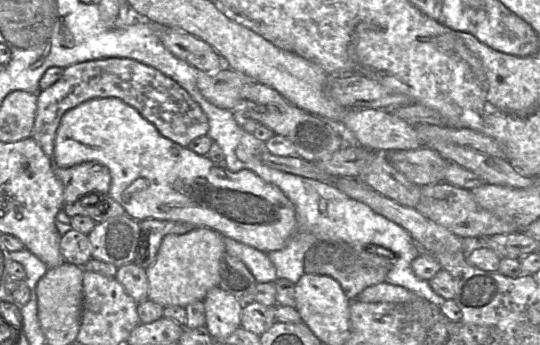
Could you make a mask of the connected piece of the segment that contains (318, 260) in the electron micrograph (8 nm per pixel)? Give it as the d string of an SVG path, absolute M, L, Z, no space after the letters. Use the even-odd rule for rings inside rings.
M320 241L306 252L304 273L327 275L334 278L352 301L356 300L356 297L365 288L385 282L386 276L394 263L395 259L391 256L391 252L380 246L371 245L365 249L355 249L344 242ZM387 254L390 256L387 257Z

